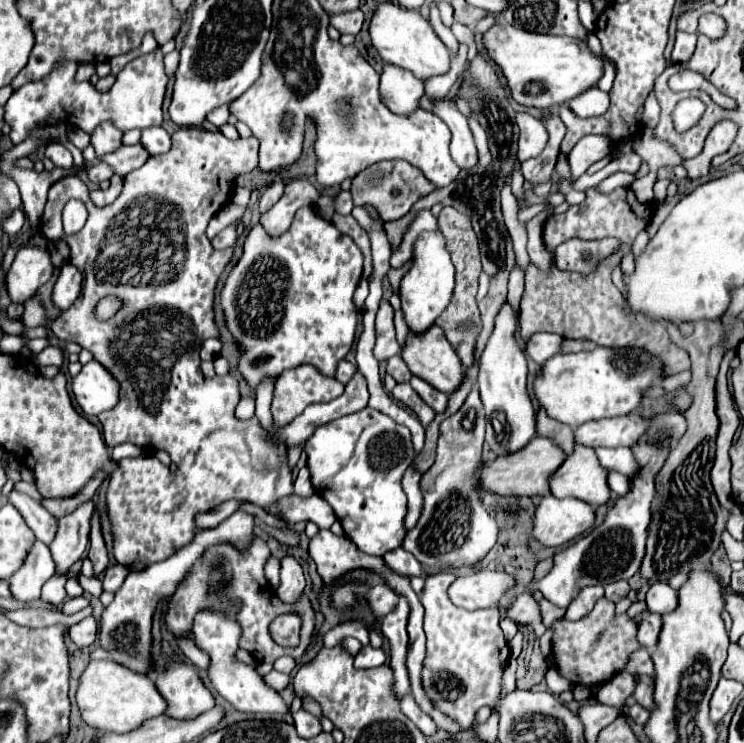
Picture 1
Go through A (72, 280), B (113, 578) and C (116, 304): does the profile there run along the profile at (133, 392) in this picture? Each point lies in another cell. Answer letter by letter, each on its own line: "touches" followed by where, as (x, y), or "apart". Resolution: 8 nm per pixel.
A: touches (81, 286)
B: touches (127, 564)
C: touches (115, 314)

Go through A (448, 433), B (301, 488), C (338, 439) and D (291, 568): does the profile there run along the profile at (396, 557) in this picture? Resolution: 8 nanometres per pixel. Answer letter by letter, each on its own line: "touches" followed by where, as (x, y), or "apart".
A: touches (412, 554)
B: apart
C: touches (392, 549)
D: apart

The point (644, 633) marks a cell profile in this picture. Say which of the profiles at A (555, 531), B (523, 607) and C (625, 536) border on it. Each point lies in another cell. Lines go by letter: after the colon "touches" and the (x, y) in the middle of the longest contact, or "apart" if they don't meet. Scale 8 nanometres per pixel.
A: apart
B: apart
C: apart

